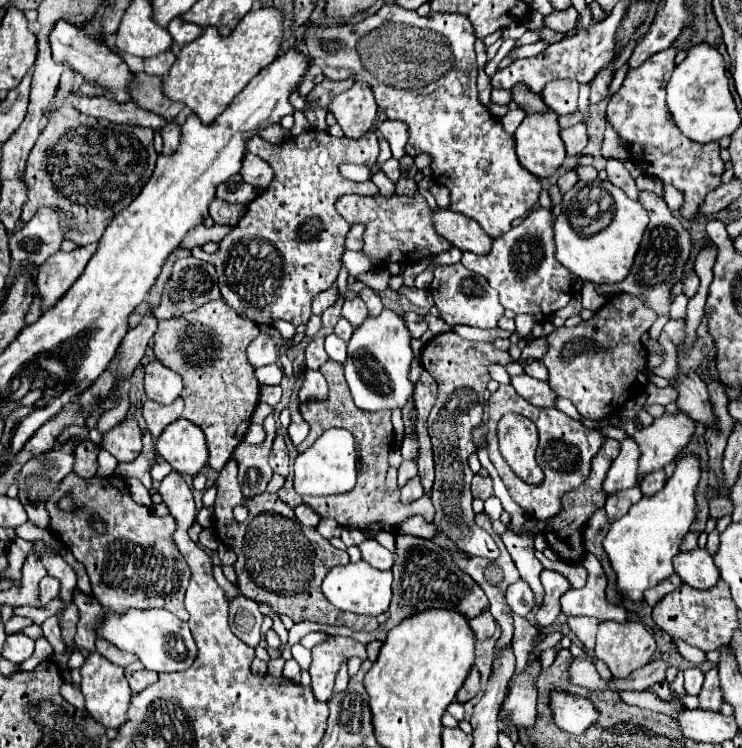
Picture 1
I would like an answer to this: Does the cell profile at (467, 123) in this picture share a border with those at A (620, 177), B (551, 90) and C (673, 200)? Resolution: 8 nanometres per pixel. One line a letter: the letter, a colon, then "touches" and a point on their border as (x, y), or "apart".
A: apart
B: apart
C: apart

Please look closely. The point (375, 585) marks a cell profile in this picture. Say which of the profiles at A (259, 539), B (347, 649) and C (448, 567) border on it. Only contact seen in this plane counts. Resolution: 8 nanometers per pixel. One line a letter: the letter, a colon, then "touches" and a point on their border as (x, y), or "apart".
A: touches (335, 605)
B: apart
C: touches (391, 589)

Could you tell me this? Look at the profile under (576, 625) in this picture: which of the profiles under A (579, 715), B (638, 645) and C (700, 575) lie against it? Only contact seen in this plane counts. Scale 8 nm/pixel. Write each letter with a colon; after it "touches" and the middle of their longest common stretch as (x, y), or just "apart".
A: apart
B: touches (595, 637)
C: apart

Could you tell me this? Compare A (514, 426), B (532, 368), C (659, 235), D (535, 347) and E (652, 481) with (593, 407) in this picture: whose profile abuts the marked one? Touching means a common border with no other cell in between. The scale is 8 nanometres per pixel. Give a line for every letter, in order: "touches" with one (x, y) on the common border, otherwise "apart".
A: apart
B: touches (545, 368)
C: touches (639, 296)
D: touches (545, 347)
E: apart

